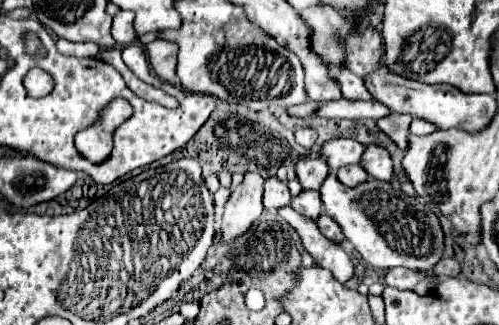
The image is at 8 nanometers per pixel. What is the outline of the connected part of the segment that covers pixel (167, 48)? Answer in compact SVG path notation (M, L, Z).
M156 40L152 44L146 46L150 64L154 68L154 72L166 80L166 82L174 82L176 80L176 44L166 42L166 40Z

